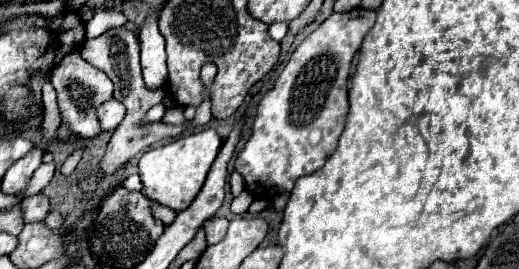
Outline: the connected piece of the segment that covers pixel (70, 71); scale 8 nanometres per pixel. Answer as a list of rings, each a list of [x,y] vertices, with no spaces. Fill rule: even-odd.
[[[79,50],[71,52],[69,56],[65,56],[61,60],[61,64],[57,64],[51,70],[51,82],[57,90],[57,104],[59,104],[59,112],[61,112],[61,122],[69,126],[69,130],[79,136],[79,138],[95,138],[101,128],[99,128],[99,120],[97,120],[97,108],[113,98],[113,82],[109,80],[109,76],[105,76],[105,72],[101,72],[99,68],[93,68],[93,64],[89,64]]]

